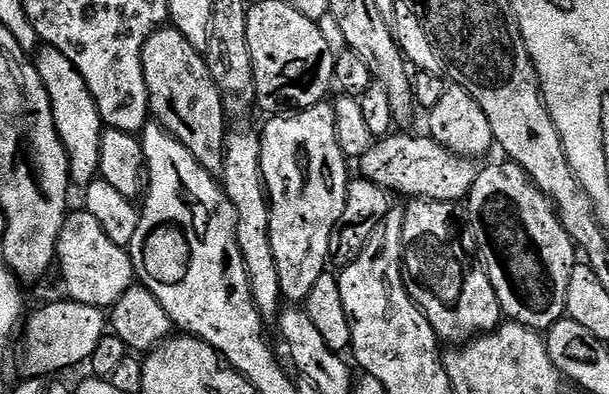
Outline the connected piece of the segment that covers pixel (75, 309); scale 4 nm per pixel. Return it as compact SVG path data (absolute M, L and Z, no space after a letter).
M68 298L45 304L38 312L30 311L23 324L25 341L21 344L21 376L53 378L64 368L84 365L95 354L95 346L107 335L107 316L95 306L80 304Z

